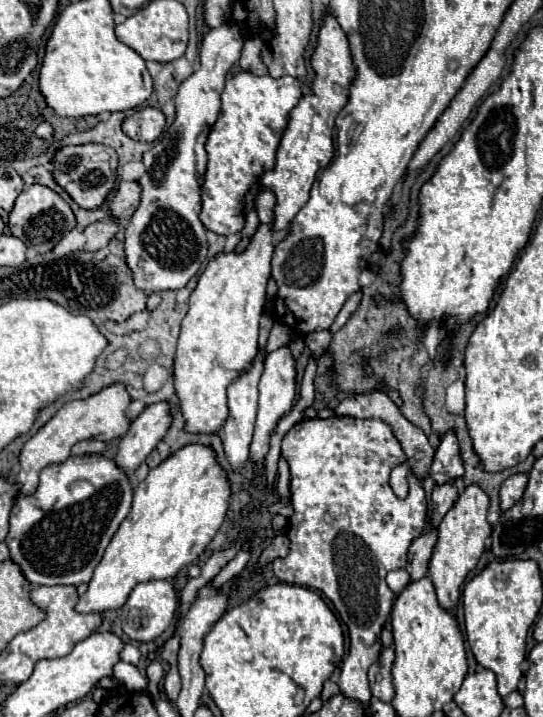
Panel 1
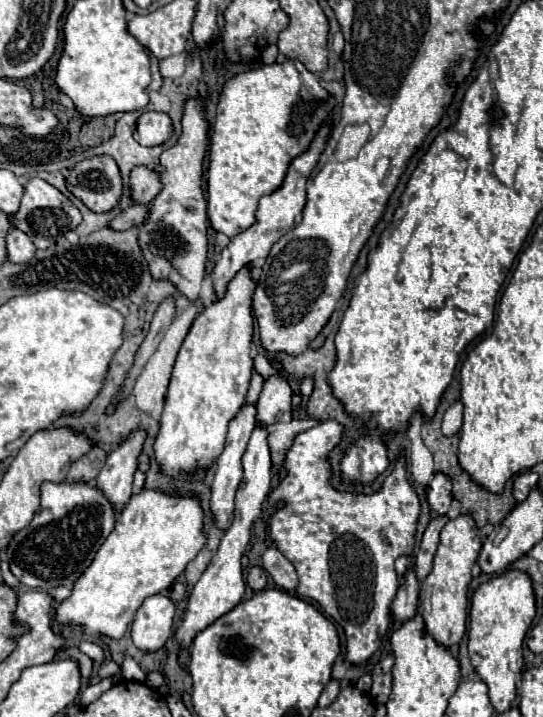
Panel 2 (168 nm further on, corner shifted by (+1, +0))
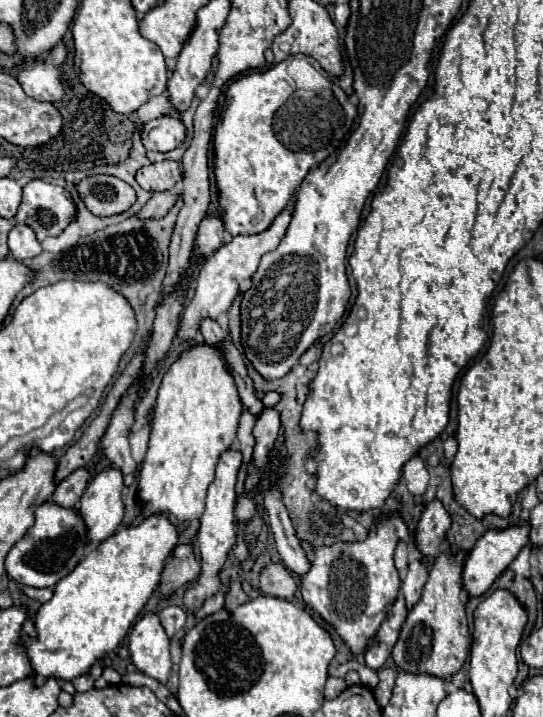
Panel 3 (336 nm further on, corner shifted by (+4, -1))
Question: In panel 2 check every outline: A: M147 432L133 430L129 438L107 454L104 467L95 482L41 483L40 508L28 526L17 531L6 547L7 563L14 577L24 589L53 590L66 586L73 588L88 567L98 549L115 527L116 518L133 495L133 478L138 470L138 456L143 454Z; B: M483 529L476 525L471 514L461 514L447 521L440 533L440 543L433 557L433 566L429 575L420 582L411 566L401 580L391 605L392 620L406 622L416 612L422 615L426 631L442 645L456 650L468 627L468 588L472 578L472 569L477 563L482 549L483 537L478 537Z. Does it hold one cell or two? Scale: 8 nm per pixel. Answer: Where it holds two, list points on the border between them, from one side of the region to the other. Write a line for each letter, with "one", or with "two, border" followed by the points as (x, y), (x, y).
A: two, border (94, 483), (107, 498), (118, 512)
B: two, border (421, 582), (417, 602), (418, 611)

